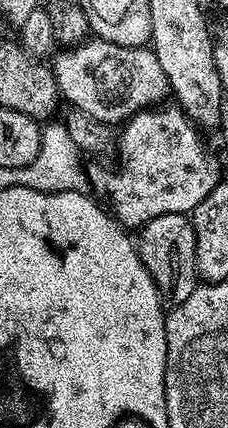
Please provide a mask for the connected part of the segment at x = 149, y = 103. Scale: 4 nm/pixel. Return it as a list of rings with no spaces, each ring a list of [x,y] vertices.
[[[88,38],[81,44],[56,51],[54,56],[55,61],[50,61],[49,67],[55,75],[60,97],[70,107],[97,118],[105,125],[115,126],[115,123],[118,125],[120,122],[126,122],[130,116],[135,116],[145,108],[162,105],[168,99],[169,89],[165,70],[161,70],[161,62],[157,62],[157,54],[149,46],[121,46],[117,42]]]

